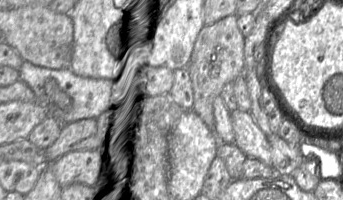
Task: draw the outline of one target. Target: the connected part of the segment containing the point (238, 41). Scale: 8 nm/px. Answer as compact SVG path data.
M228 16L211 26L203 26L188 64L194 94L193 113L213 131L213 101L223 87L243 75L244 39L237 26L238 16Z

